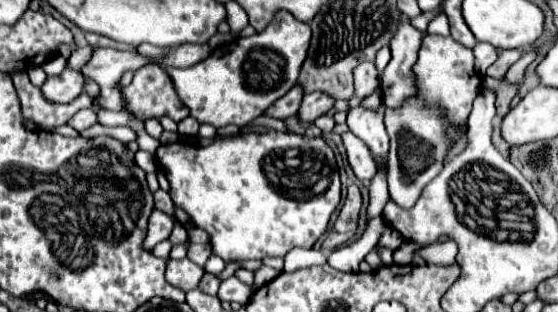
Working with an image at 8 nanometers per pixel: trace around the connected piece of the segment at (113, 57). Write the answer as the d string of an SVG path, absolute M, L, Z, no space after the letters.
M96 48L90 62L82 70L82 74L90 76L92 80L98 82L102 96L98 98L98 106L106 110L120 110L124 108L120 100L120 88L116 88L118 80L122 78L124 72L136 72L154 60L148 56L142 56L138 52L118 52L112 48Z

